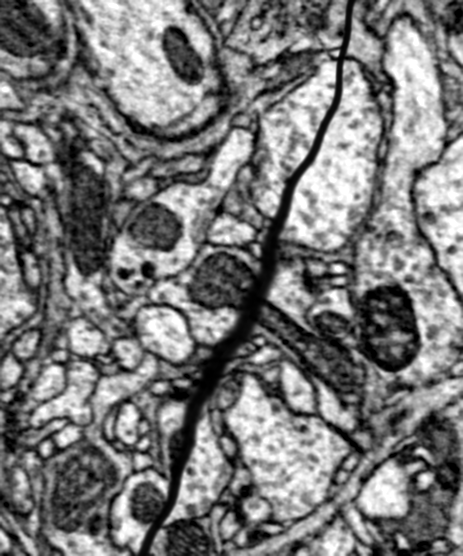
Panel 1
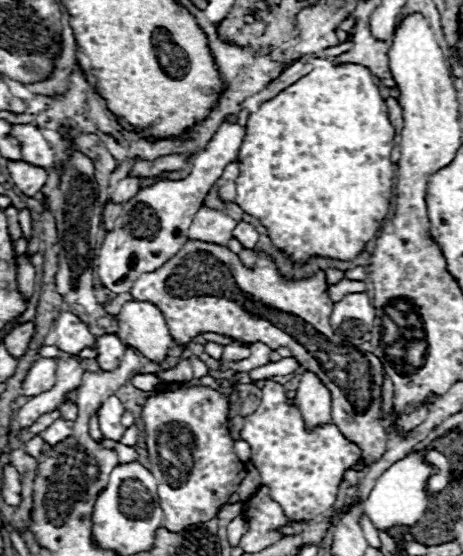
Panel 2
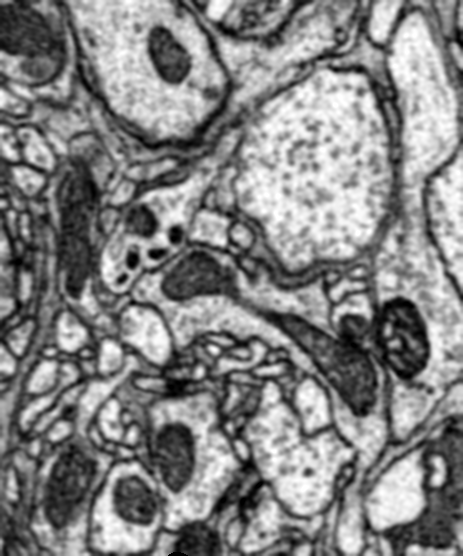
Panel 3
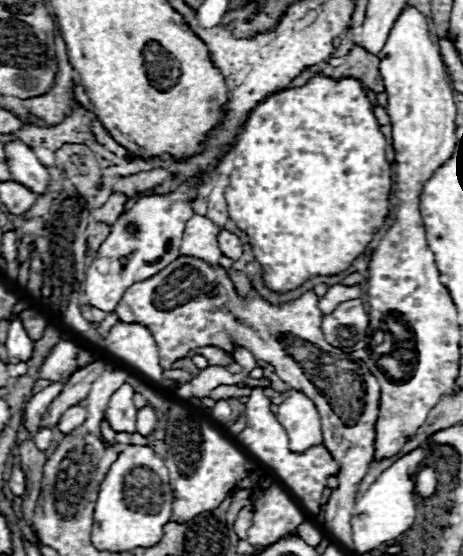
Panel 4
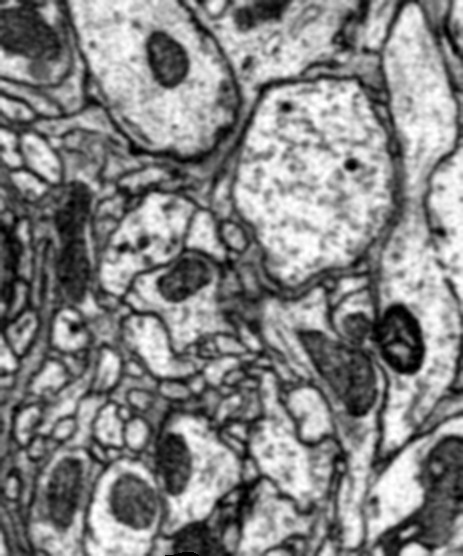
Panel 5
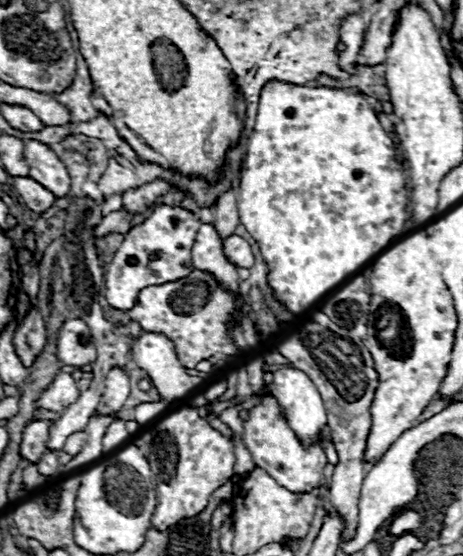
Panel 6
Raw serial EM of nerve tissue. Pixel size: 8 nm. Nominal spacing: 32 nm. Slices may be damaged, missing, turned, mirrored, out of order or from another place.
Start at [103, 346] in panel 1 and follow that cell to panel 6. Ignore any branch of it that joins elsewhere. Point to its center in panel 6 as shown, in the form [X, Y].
[75, 348]

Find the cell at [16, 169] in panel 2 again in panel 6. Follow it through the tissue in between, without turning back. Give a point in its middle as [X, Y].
[37, 198]

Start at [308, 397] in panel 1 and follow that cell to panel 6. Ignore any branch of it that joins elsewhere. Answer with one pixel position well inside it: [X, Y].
[302, 408]

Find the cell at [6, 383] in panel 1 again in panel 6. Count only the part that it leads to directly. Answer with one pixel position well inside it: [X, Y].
[9, 365]

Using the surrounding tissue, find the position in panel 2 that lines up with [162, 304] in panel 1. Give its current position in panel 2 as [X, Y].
[143, 297]

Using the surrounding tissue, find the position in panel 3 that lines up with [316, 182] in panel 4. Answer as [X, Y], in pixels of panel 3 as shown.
[323, 174]

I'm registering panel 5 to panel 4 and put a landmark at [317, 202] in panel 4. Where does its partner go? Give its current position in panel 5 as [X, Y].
[324, 194]

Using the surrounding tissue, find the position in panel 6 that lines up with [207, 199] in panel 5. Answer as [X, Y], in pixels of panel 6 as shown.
[215, 211]

